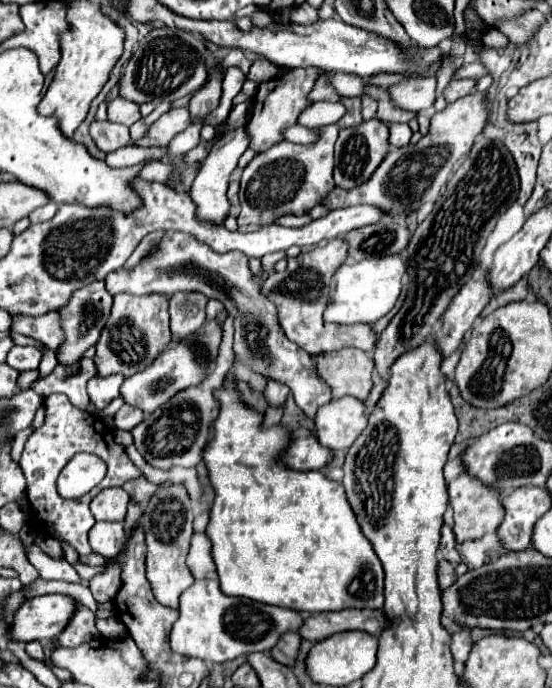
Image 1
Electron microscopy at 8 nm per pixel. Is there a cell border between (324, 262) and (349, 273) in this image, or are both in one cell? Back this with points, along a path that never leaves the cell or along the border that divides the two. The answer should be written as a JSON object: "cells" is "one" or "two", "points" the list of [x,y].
{"cells":"two","points":[[347,261],[333,275],[330,303],[324,312],[324,318],[328,322],[340,323],[341,325],[355,323],[372,324]]}

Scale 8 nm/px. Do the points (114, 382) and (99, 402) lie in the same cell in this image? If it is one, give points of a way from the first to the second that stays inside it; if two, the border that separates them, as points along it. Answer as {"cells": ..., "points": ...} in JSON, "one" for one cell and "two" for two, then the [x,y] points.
{"cells":"one","points":[[98,400]]}

